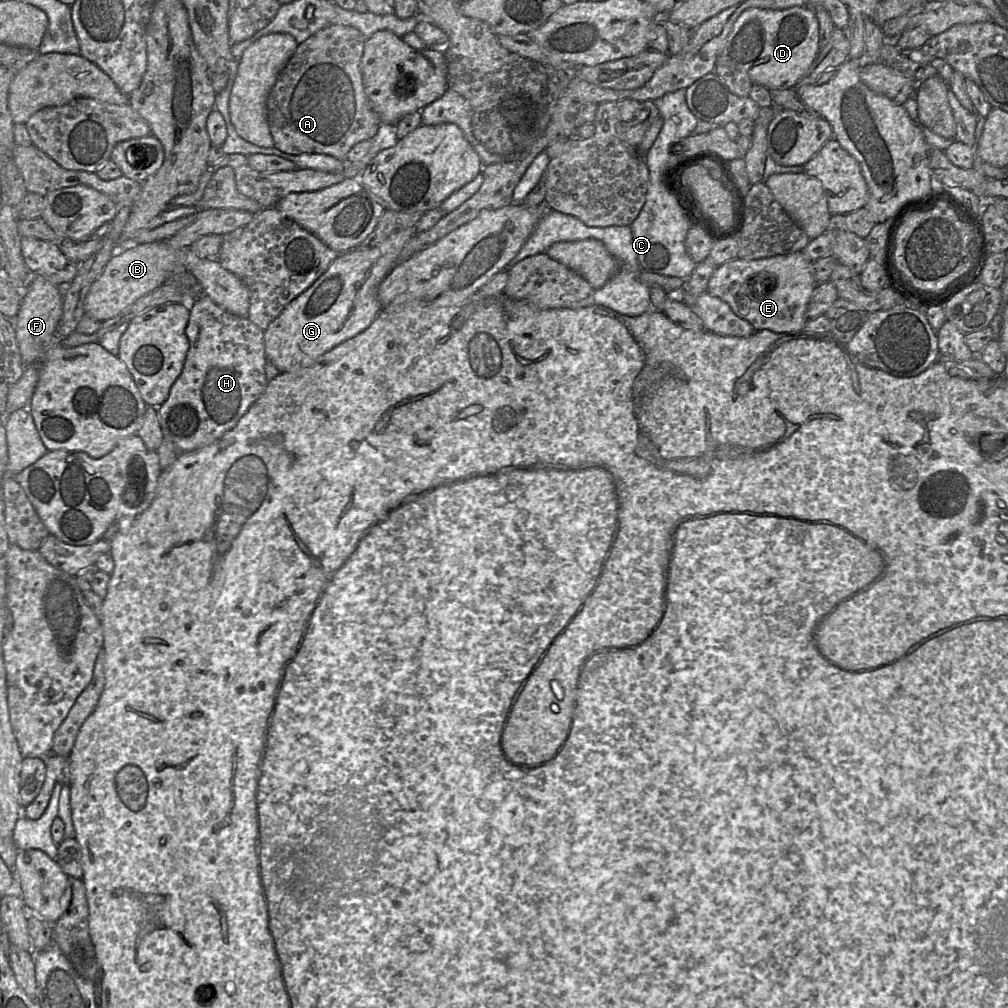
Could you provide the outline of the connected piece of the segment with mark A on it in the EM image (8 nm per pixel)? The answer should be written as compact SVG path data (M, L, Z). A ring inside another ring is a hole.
M333 24L298 44L267 99L268 123L275 148L292 155L325 154L346 162L347 154L355 144L376 135L381 120L367 97L360 69L366 39L354 27Z

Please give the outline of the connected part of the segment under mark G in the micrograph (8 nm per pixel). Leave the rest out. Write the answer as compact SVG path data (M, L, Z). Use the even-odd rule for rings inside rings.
M415 226L400 229L378 246L339 253L328 269L264 330L267 359L280 372L301 369L368 328L382 309L377 296L380 283L396 264L403 246L416 233Z

